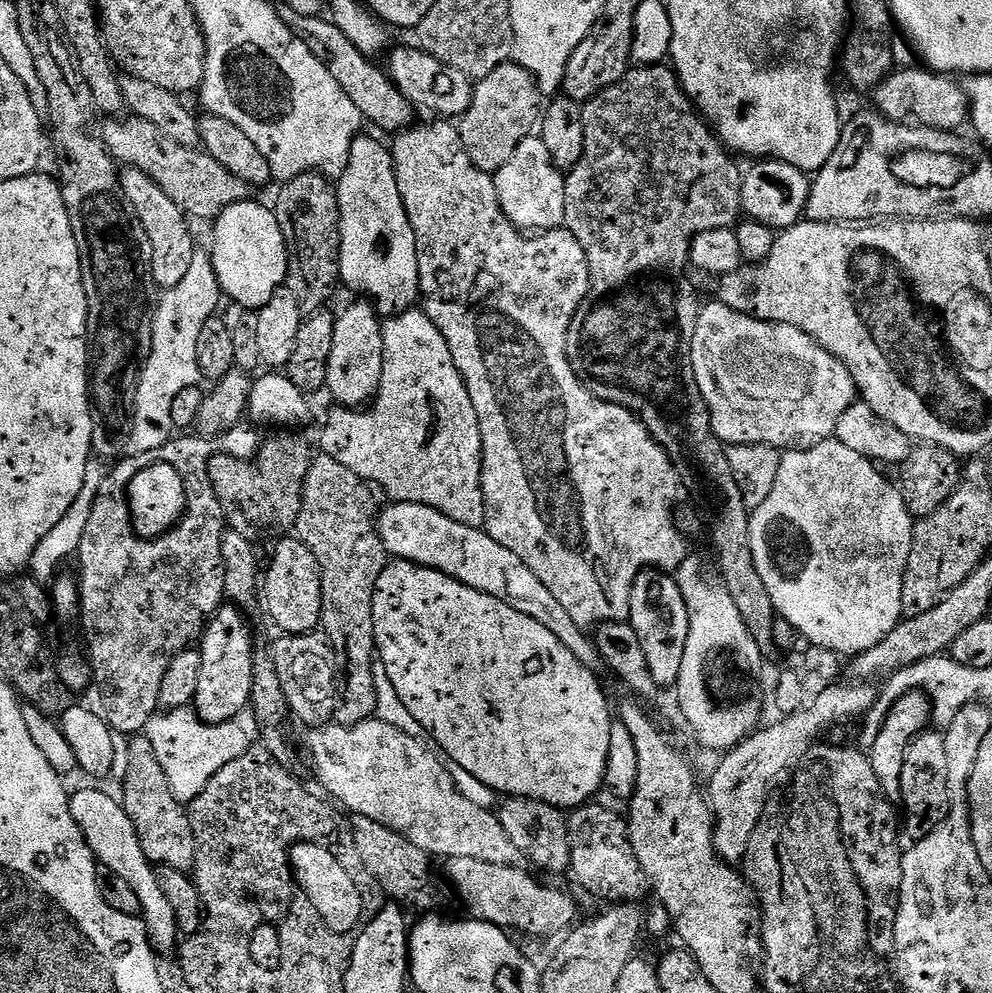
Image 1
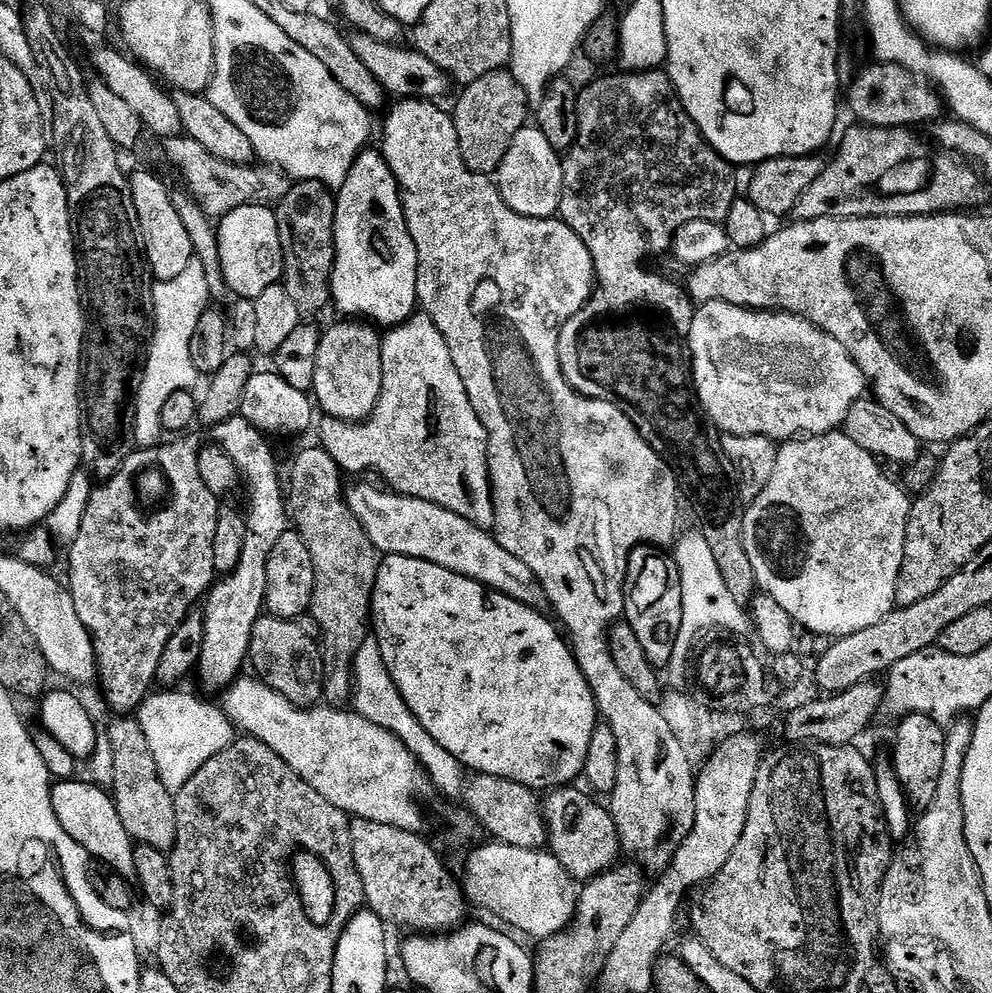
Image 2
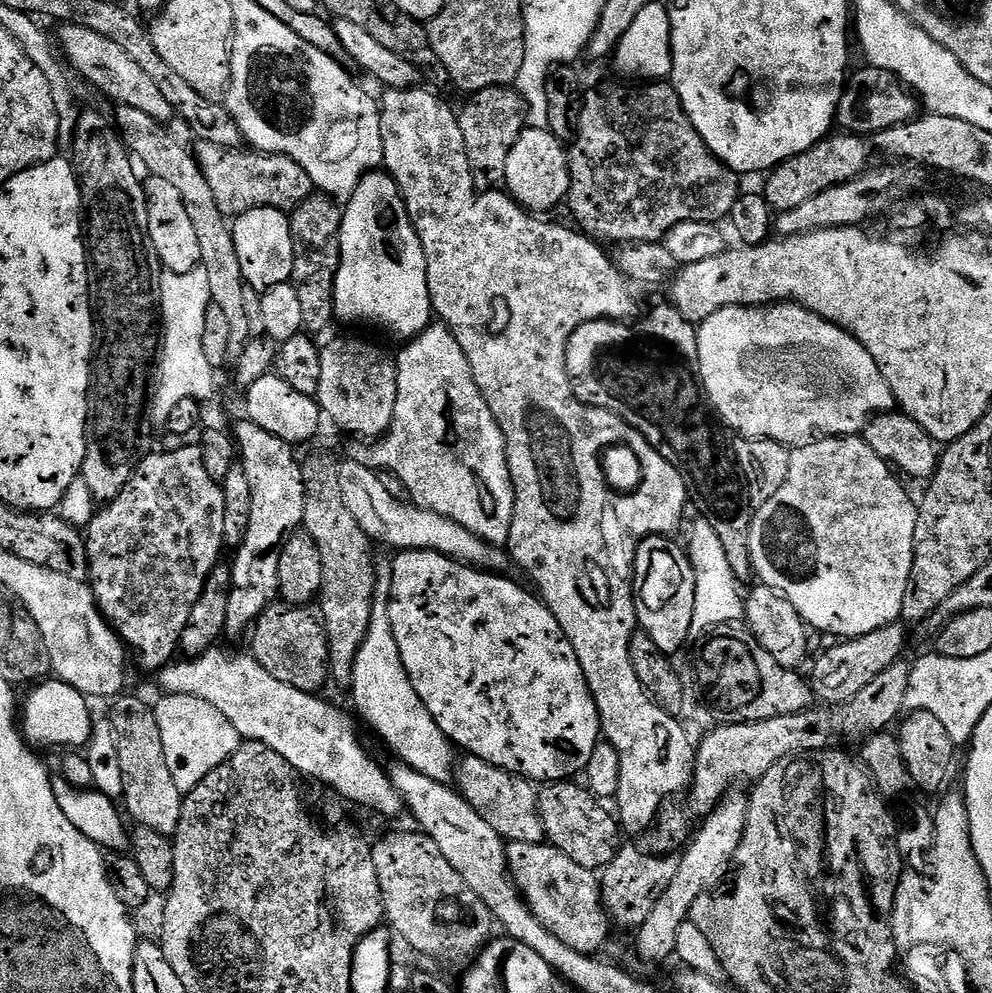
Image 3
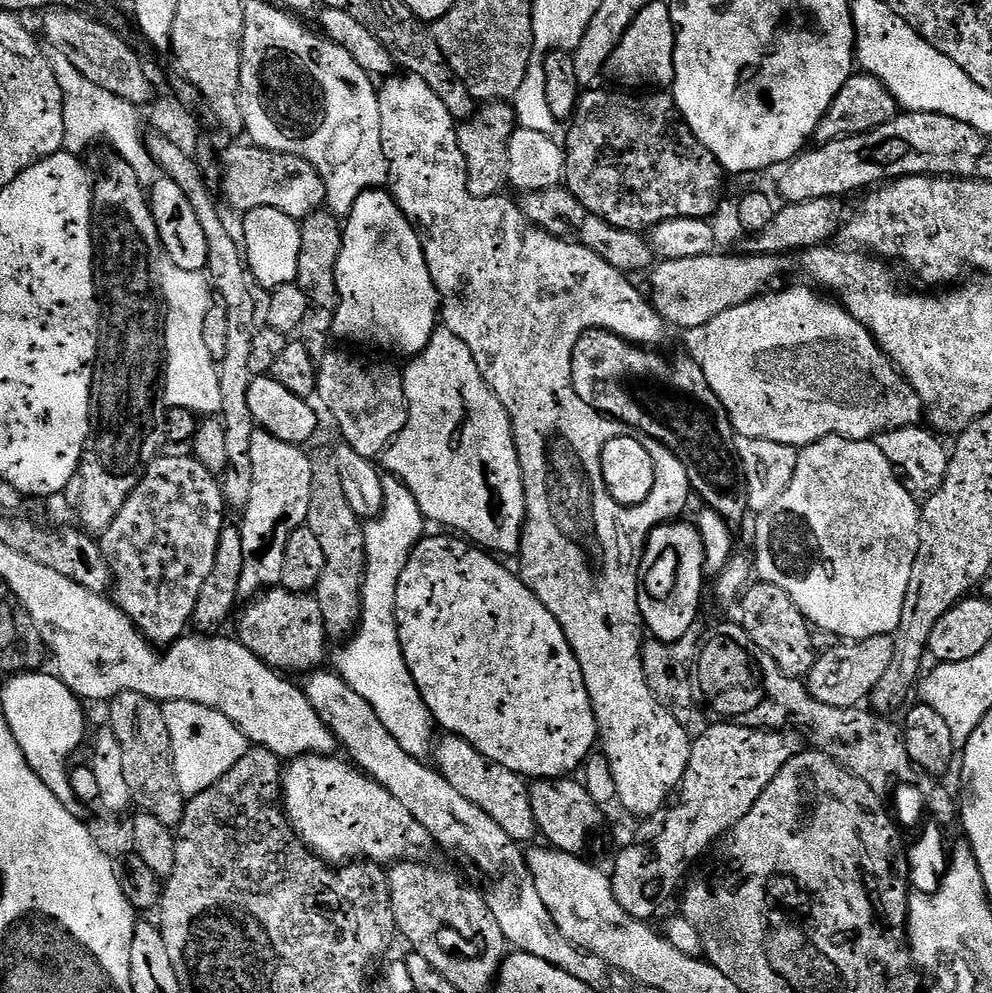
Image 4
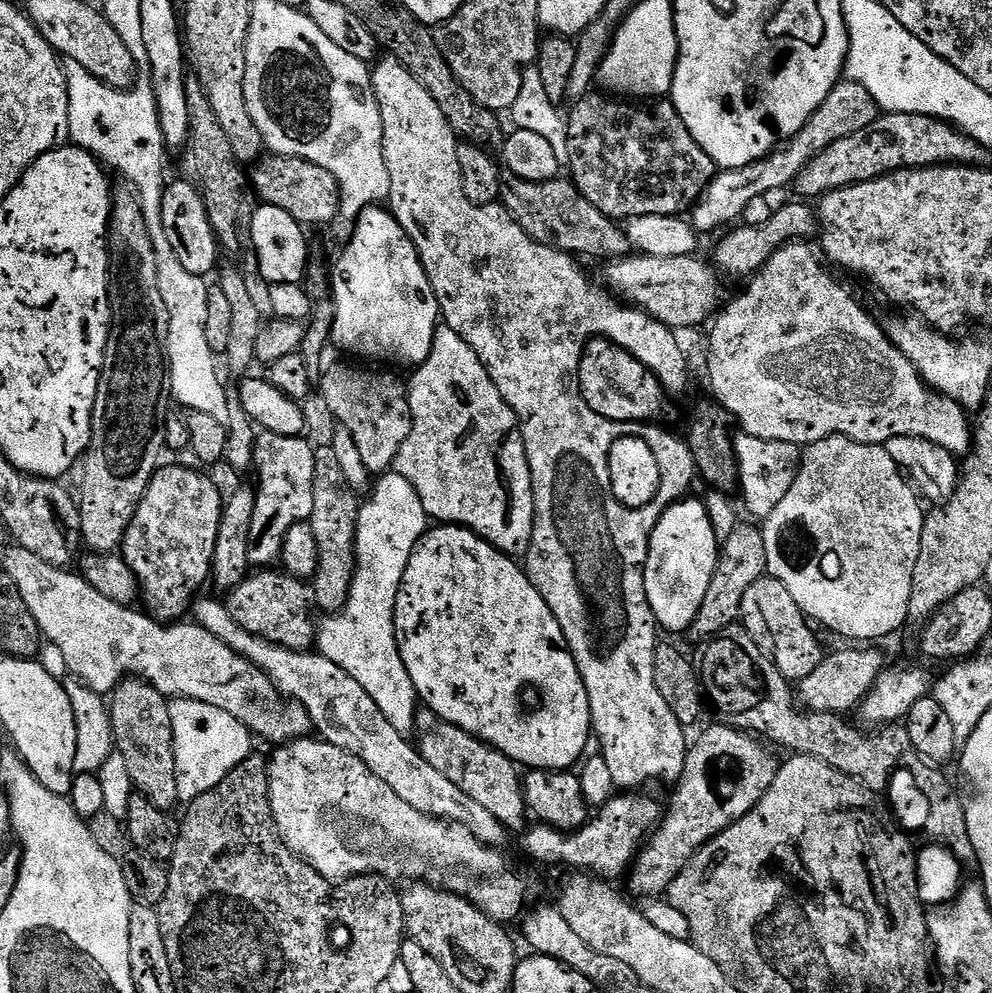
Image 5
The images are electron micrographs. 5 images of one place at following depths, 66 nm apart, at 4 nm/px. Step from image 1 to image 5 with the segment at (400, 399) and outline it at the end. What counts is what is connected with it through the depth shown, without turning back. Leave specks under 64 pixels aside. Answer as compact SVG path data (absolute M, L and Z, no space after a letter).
M446 326L437 327L426 362L419 364L413 372L416 373L413 374L412 380L407 381L412 429L406 442L402 442L402 446L398 450L394 471L402 474L402 478L406 478L406 482L410 482L410 486L414 486L414 490L418 490L418 498L422 498L422 506L433 521L440 524L459 524L461 528L468 528L486 542L493 544L499 552L505 552L507 556L513 558L523 557L532 541L532 527L536 515L534 514L534 490L530 478L530 466L526 458L526 446L522 442L520 422L517 420L514 410L508 405L506 398L502 398L498 386L494 386L488 373L488 367L480 361L478 354L474 354L471 346L458 334L454 334L454 330L450 330Z

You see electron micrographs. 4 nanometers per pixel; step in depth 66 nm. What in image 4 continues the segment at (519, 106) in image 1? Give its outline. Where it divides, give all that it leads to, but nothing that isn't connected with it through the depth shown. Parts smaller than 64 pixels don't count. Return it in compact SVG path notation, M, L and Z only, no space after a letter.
M489 100L481 103L476 111L459 125L456 137L458 146L464 155L466 170L468 171L468 189L472 196L494 196L501 191L500 187L505 187L508 174L507 166L507 146L513 131L517 129L515 110L511 103L503 100Z

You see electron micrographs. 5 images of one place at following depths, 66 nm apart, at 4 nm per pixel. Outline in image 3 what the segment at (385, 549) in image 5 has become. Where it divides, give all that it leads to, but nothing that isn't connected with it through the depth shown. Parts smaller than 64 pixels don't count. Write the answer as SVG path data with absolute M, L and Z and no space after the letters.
M373 611L368 632L352 662L351 680L352 700L356 703L361 718L392 747L395 759L407 764L418 774L426 774L426 778L434 778L434 782L451 785L454 780L453 745L434 722L430 710L426 710L418 698L402 666L387 611Z

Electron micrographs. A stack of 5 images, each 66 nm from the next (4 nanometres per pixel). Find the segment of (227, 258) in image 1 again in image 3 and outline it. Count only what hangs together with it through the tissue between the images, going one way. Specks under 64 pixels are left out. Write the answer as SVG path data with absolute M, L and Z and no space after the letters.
M255 208L235 217L230 227L238 266L242 268L244 283L249 289L263 290L291 281L294 270L294 242L287 211L278 208Z

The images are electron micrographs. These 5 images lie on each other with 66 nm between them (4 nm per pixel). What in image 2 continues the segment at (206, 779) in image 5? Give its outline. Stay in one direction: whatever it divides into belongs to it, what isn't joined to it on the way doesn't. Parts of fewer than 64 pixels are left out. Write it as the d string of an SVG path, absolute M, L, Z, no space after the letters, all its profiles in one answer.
M164 690L159 693L161 696L150 694L138 709L138 719L146 740L150 742L160 780L173 794L183 792L186 782L190 782L210 758L226 751L234 739L234 725L223 707L216 705L215 708L188 692L180 691L184 690Z

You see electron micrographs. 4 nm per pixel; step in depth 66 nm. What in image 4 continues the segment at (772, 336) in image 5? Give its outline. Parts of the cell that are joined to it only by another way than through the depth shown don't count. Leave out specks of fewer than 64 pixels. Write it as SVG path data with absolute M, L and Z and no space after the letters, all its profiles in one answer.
M796 284L781 292L765 291L755 300L727 308L704 325L706 346L698 359L710 390L714 390L726 410L733 433L782 442L799 450L827 436L872 440L890 428L919 425L922 405L918 394L879 348L868 328L859 324L841 304L825 298L815 287L807 287Z

